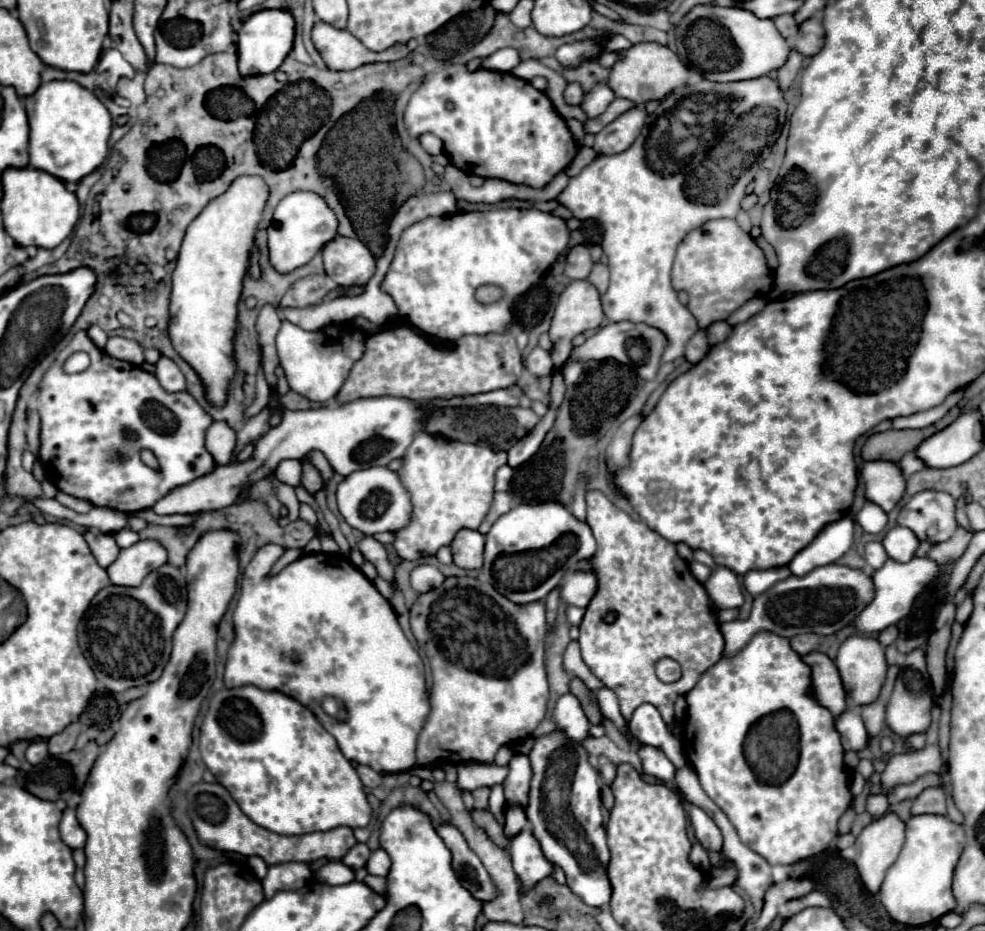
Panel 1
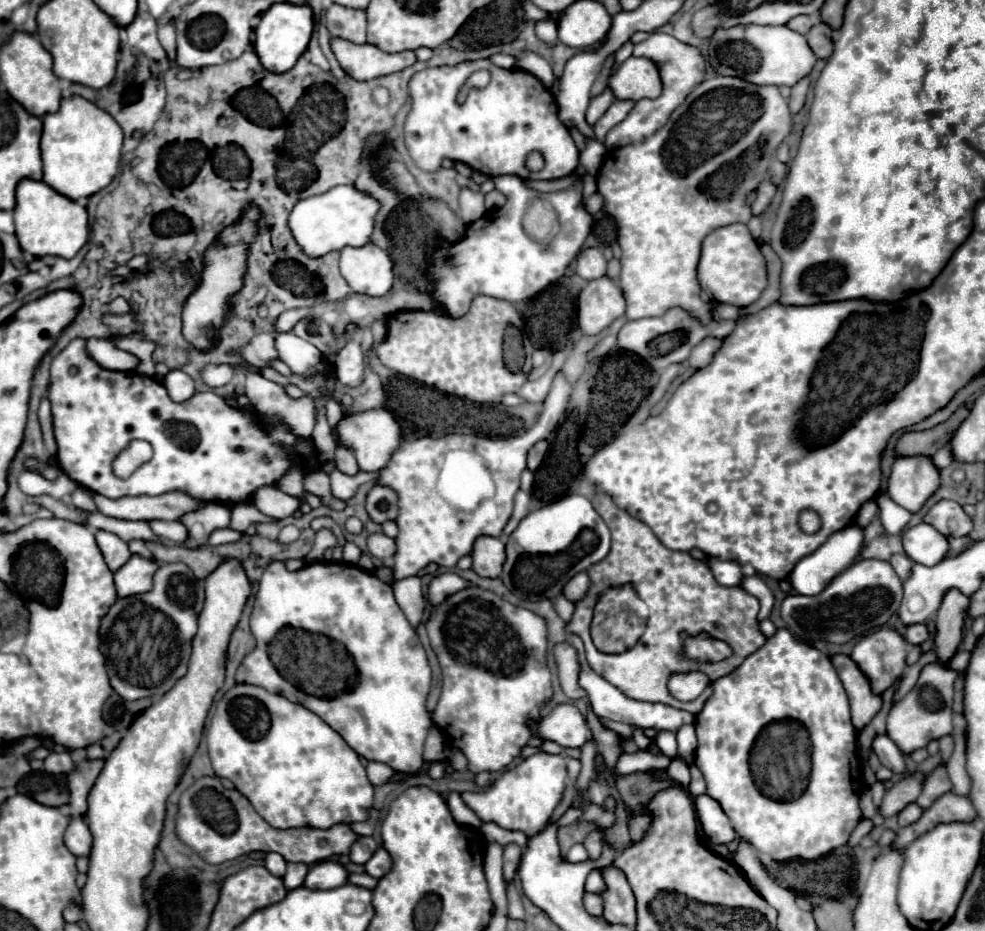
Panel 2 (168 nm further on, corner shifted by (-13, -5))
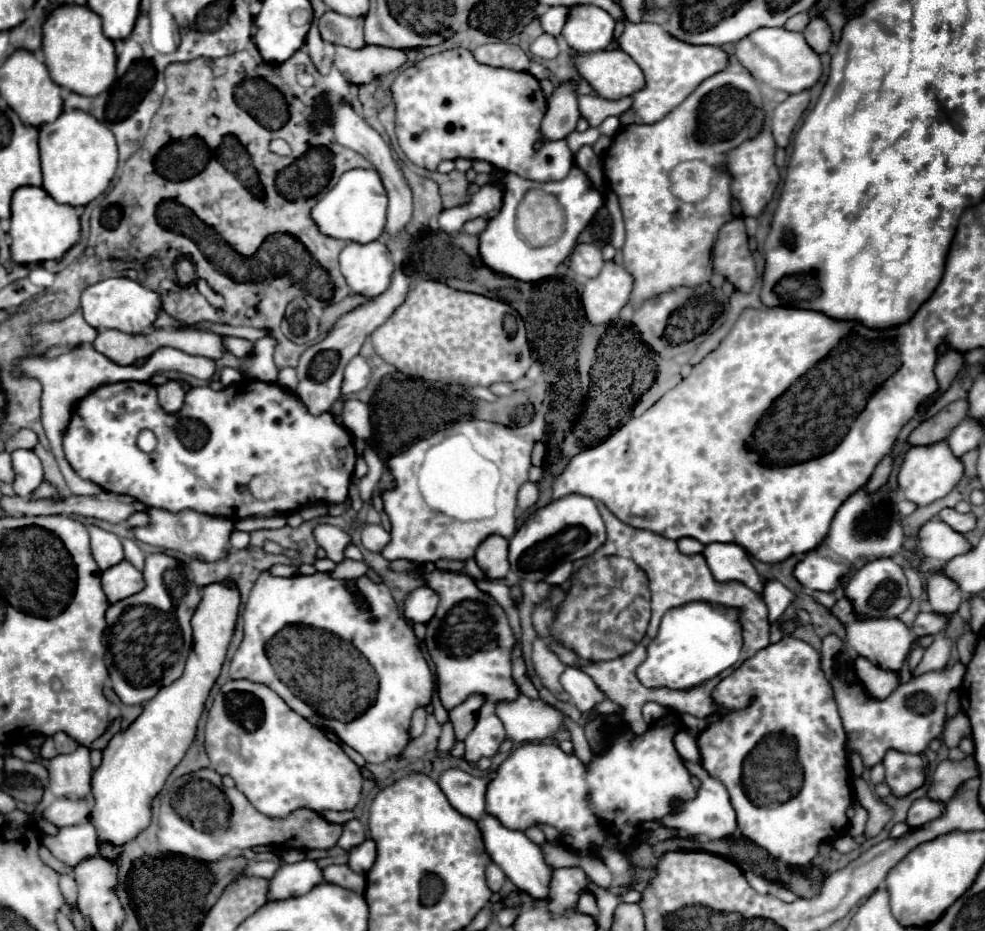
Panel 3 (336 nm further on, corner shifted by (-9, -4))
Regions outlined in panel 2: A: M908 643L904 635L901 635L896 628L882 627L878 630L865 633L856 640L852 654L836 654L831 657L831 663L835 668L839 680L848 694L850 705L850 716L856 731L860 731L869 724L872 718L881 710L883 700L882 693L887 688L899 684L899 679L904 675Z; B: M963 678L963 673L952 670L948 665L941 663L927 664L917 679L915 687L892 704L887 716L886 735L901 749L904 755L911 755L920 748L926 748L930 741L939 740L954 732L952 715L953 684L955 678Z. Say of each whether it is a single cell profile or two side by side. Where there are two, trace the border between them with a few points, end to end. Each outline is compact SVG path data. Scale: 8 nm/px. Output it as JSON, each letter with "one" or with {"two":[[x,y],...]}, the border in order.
{"A":{"two":[[850,655],[869,679],[873,690],[881,694]]},"B":"one"}

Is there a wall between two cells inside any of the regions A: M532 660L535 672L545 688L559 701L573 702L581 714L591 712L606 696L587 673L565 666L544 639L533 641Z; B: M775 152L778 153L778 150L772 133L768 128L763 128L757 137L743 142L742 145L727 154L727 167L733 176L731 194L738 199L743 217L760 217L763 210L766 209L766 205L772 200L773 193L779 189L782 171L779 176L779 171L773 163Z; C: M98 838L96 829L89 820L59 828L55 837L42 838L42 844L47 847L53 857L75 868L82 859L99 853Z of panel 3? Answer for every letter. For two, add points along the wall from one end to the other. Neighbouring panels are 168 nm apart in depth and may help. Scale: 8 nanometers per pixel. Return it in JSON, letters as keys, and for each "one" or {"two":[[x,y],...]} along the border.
{"A":{"two":[[566,666],[559,677],[559,684],[566,692],[570,701]]},"B":"one","C":"one"}

